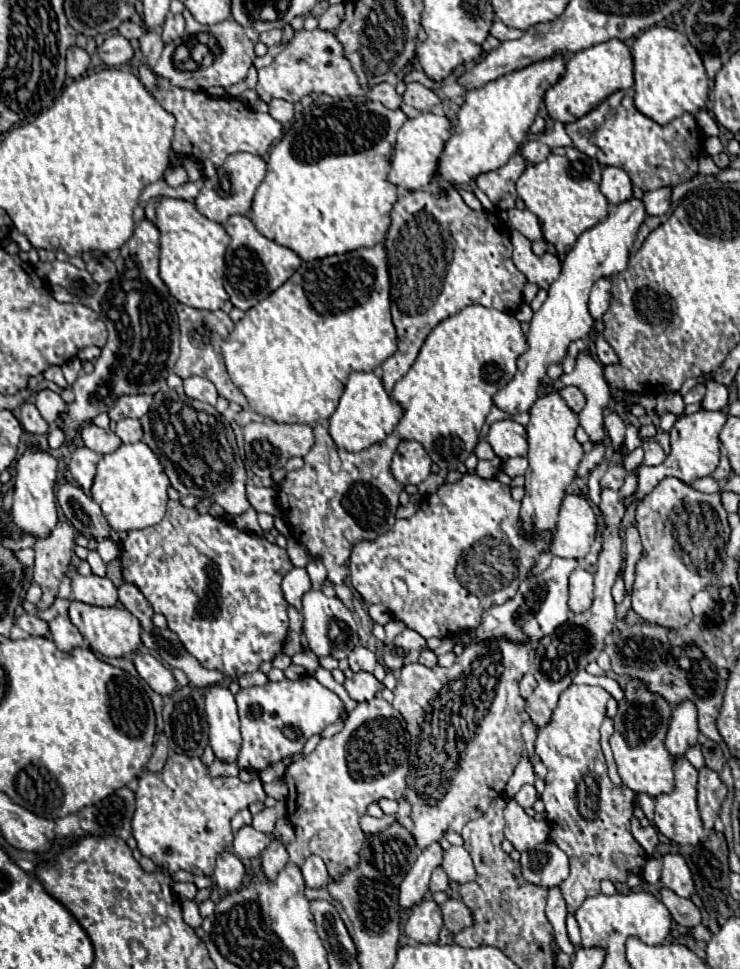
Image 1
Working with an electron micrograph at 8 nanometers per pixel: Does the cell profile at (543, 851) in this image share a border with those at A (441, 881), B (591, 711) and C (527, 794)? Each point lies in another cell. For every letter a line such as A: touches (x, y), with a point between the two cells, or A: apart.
A: apart
B: touches (565, 855)
C: apart

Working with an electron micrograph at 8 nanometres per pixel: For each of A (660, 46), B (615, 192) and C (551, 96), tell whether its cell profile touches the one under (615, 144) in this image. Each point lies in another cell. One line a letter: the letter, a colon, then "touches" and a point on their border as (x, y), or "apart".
A: touches (653, 119)
B: touches (624, 170)
C: touches (598, 105)

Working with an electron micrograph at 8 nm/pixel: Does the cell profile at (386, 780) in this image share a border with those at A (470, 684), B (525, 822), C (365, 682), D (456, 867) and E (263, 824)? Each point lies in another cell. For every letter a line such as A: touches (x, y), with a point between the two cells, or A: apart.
A: touches (407, 745)
B: apart
C: touches (368, 700)
D: apart
E: touches (285, 808)

